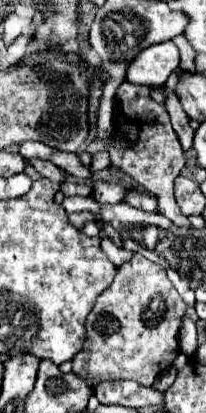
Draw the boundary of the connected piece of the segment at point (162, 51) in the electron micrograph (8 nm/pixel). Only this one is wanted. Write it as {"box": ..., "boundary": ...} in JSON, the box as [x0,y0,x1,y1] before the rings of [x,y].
{"box":[127,42,179,86],"boundary":[[[173,42],[145,48],[127,68],[127,80],[141,86],[161,86],[179,66],[179,50]]]}

